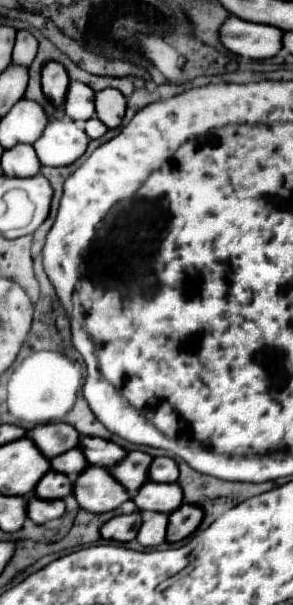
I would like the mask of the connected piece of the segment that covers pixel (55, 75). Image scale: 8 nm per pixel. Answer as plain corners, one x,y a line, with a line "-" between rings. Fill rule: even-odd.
57,62
45,64
41,72
41,84
43,84
43,94
49,98
49,102
55,108
61,108
65,102
67,88
69,88
69,76
65,68

